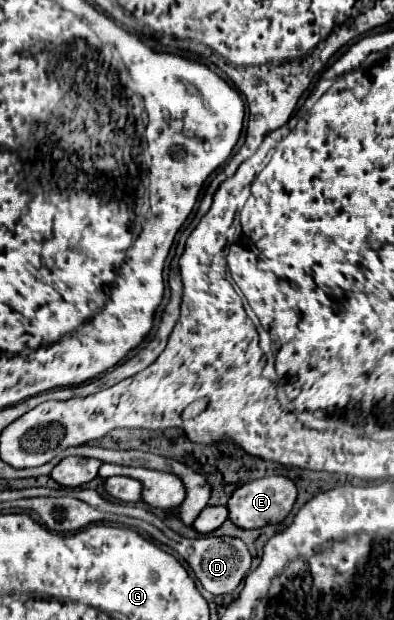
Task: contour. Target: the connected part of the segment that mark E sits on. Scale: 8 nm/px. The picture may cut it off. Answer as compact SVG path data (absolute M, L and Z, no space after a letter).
M273 475L273 477L263 477L263 479L249 481L243 487L239 487L231 495L231 499L227 501L229 521L233 525L237 525L239 529L261 529L261 527L271 525L271 523L281 523L289 515L289 511L295 503L295 497L297 497L295 483L289 481L287 477Z

